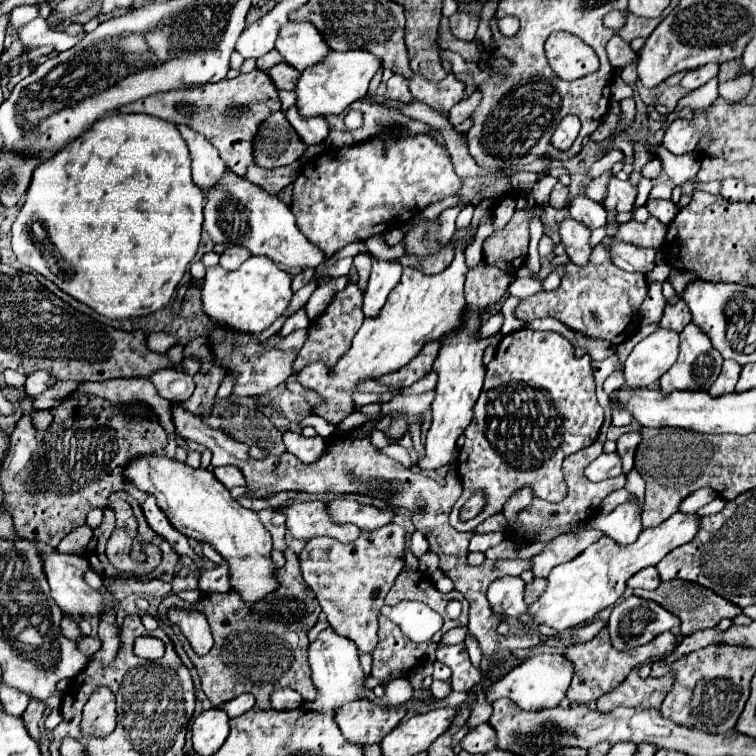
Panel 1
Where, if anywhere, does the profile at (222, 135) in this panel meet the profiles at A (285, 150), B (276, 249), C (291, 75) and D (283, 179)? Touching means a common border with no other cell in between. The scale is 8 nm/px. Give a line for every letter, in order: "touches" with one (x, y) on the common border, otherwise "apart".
A: touches (256, 133)
B: touches (234, 171)
C: touches (272, 80)
D: touches (248, 169)

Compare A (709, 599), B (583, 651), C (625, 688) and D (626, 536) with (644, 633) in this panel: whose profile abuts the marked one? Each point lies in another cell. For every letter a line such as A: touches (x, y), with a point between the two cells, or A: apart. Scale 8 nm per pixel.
A: touches (660, 606)
B: touches (630, 647)
C: apart
D: apart

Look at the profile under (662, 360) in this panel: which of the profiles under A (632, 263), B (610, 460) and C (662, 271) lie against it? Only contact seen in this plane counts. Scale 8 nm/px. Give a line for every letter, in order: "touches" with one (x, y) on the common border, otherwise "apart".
A: apart
B: apart
C: apart

